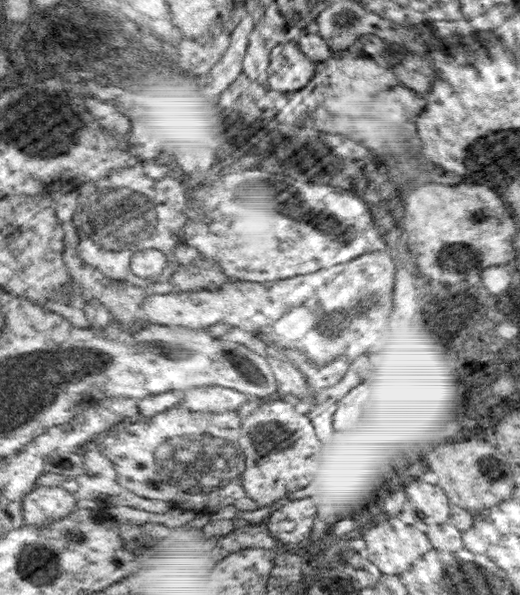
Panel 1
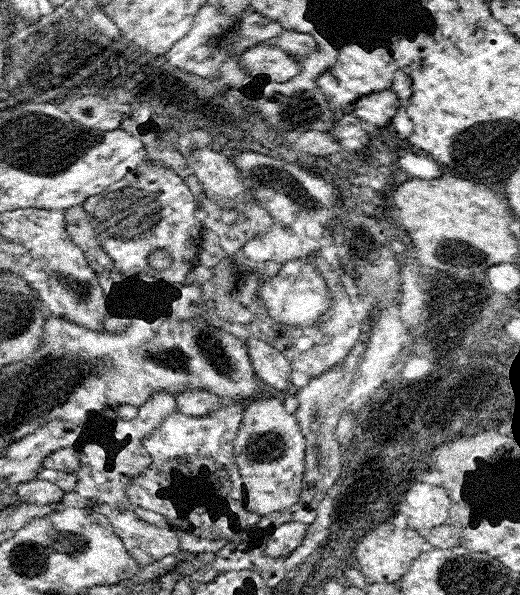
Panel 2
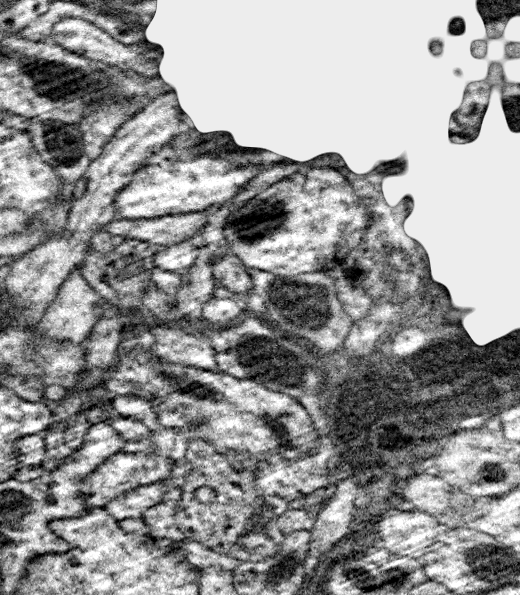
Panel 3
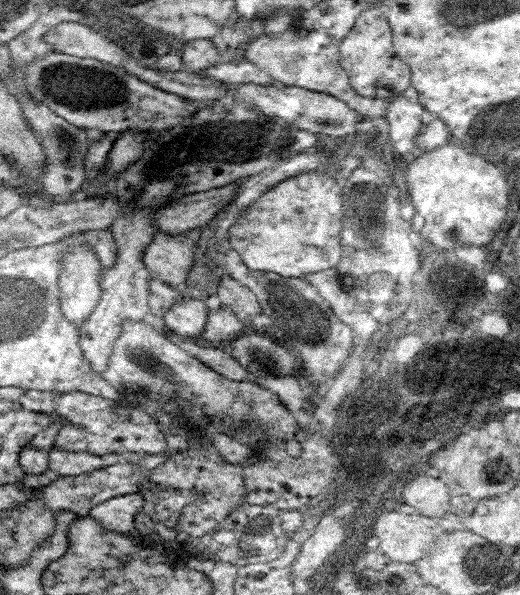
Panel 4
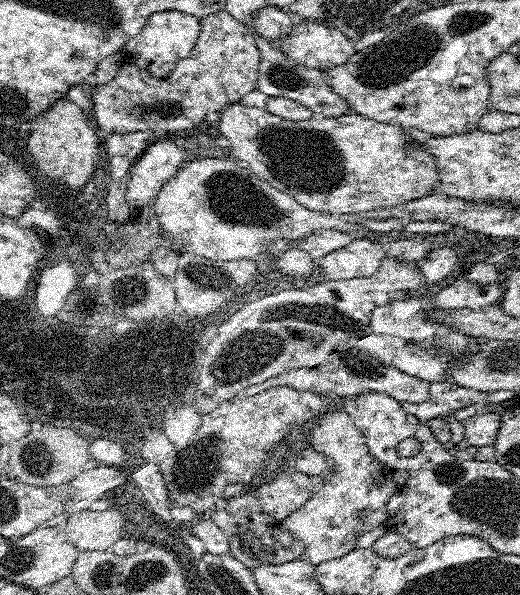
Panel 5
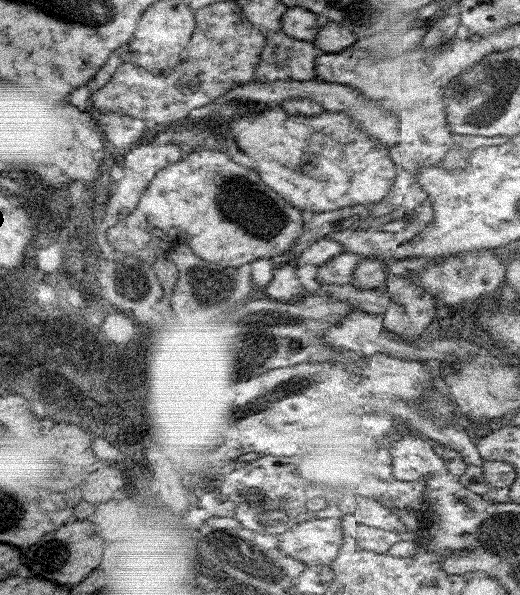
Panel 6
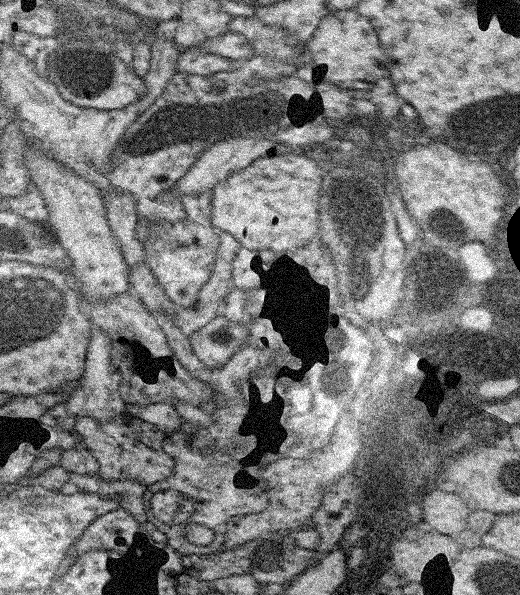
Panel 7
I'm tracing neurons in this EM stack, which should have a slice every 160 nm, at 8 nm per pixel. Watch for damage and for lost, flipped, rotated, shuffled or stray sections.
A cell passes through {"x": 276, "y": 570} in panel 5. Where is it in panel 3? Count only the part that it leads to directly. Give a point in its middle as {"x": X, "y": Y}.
{"x": 196, "y": 553}

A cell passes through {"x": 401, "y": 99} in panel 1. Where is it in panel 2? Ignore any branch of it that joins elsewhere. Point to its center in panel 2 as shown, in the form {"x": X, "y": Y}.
{"x": 376, "y": 110}

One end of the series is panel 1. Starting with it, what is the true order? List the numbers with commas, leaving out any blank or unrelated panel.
1, 2, 7, 4, 3, 6, 5

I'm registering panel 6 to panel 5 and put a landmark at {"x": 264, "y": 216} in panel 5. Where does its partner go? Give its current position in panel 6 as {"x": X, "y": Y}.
{"x": 255, "y": 217}

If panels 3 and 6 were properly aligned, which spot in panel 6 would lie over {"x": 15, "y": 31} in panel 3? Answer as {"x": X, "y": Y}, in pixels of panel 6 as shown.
{"x": 491, "y": 45}

